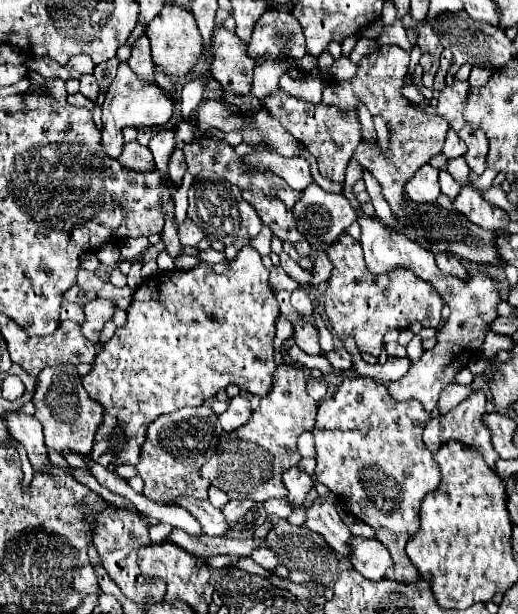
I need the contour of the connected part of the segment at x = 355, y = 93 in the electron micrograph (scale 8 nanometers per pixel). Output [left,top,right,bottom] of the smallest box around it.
[322,45,448,219]

